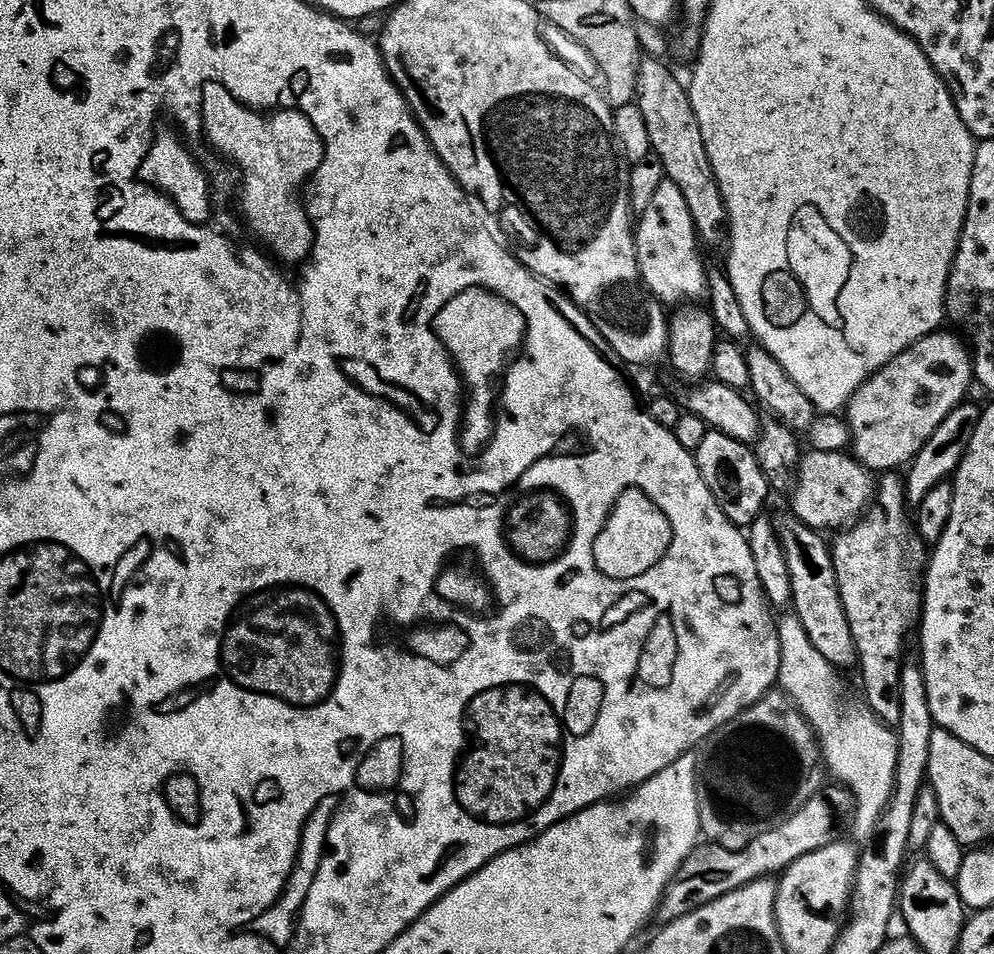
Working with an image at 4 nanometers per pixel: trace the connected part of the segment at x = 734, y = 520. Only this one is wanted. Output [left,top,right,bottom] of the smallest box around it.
[693,429,770,528]

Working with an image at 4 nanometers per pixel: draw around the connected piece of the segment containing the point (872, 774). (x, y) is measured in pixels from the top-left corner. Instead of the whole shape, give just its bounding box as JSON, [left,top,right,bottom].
[777,612,896,829]

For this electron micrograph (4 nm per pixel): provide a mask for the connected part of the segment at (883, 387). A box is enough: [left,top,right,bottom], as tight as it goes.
[846,330,974,473]

